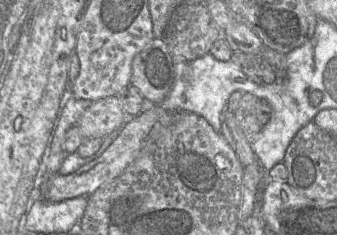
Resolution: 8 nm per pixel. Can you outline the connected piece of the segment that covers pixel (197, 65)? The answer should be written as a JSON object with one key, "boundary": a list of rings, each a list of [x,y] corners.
{"boundary":[[[210,53],[193,61],[174,62],[175,82],[168,96],[159,104],[154,105],[144,98],[142,111],[162,107],[168,111],[187,111],[205,118],[215,132],[223,136],[221,123],[224,120],[223,113],[230,95],[234,91],[250,93],[260,99],[260,96],[271,95],[269,85],[260,86],[249,80],[242,70],[231,60],[223,62],[215,59]]]}

